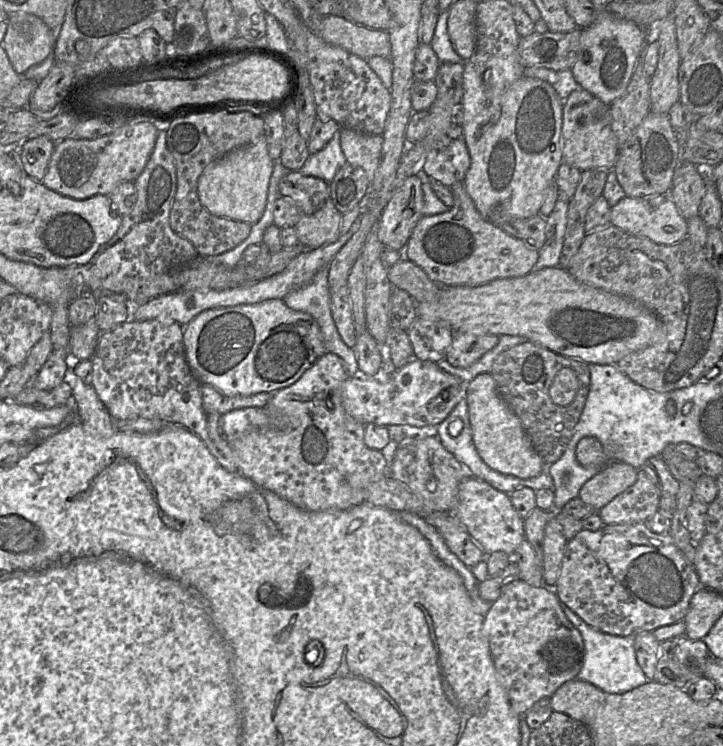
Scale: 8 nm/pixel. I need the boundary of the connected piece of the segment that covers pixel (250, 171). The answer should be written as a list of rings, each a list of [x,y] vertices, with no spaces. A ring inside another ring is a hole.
[[[263,134],[254,143],[237,147],[204,168],[197,186],[200,203],[215,216],[253,225],[264,213],[273,168]]]

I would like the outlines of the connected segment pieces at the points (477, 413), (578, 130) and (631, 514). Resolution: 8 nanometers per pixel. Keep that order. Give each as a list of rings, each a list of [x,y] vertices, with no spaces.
[[[490,373],[479,374],[467,385],[466,398],[474,445],[489,467],[521,479],[537,477],[547,468],[534,449],[521,421],[500,396]]]
[[[582,88],[573,91],[563,106],[563,162],[580,171],[597,168],[613,170],[618,153],[617,139],[611,128],[609,106]]]
[[[638,470],[636,482],[598,511],[604,525],[646,523],[659,510],[661,494]]]

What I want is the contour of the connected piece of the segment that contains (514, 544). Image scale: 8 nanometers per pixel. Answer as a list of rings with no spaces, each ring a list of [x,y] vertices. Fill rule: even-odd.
[[[472,475],[467,476],[460,483],[458,503],[455,508],[444,512],[452,512],[486,554],[502,551],[513,556],[526,538],[524,520],[515,510],[510,494],[501,492]]]

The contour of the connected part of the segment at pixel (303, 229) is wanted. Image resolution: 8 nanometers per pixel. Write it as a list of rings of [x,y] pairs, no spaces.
[[[329,198],[313,214],[302,214],[295,224],[298,245],[305,248],[318,248],[336,242],[340,235],[342,214]]]

